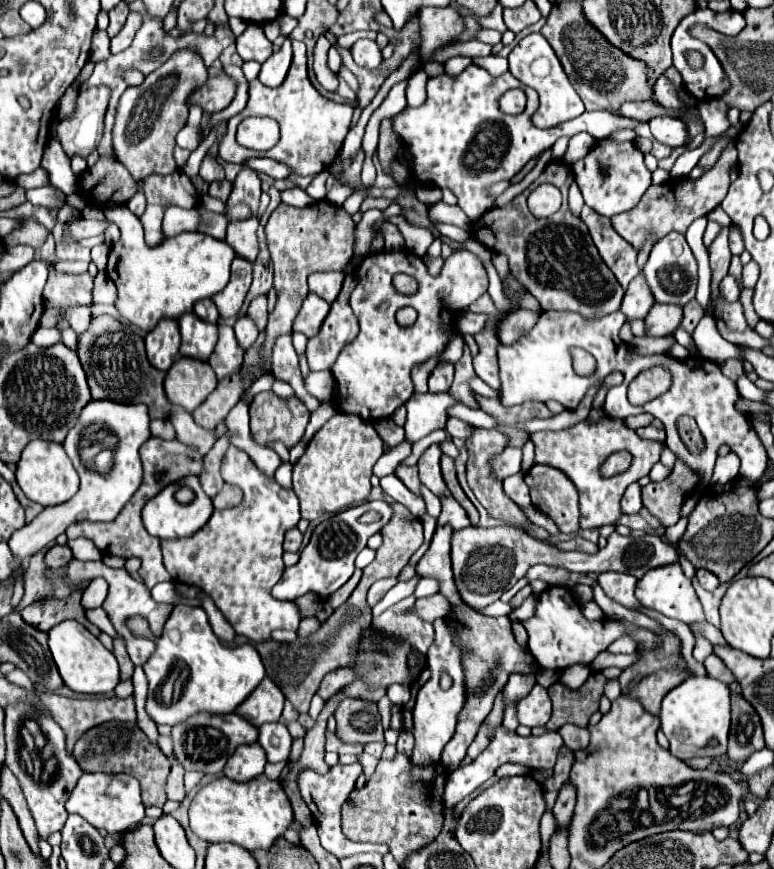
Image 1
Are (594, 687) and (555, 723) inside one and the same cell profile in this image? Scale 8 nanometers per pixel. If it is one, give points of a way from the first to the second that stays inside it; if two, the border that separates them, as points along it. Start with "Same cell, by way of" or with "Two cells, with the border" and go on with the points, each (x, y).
Same cell, by way of (574, 704)

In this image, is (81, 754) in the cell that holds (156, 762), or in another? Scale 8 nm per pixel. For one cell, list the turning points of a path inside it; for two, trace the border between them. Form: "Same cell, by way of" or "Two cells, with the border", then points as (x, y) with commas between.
Same cell, by way of (119, 758)

